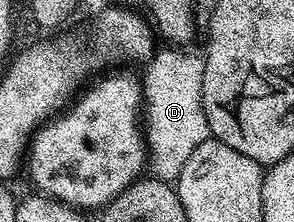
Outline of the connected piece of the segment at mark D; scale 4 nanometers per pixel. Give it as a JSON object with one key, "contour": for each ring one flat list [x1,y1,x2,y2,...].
{"contour":[[181,48,158,49,147,63,149,71,143,74,143,133,151,170,162,182,176,183,183,164,187,164,191,152,211,137,209,121,201,103,200,57,185,54]]}

